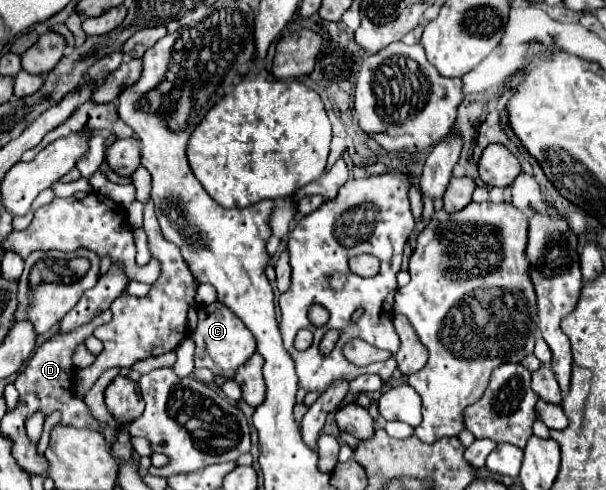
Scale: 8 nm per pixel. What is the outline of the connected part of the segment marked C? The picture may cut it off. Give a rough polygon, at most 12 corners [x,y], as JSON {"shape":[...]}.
{"shape":[[219,301],[197,309],[195,367],[233,377],[255,337]]}

